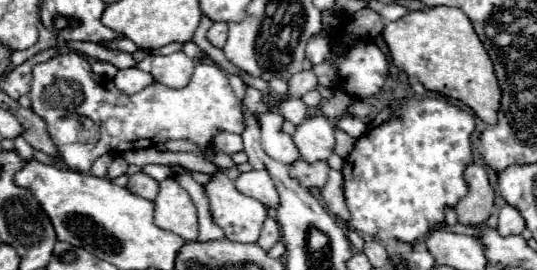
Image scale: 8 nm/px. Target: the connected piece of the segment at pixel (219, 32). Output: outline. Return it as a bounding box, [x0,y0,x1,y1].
[208,23,228,47]

